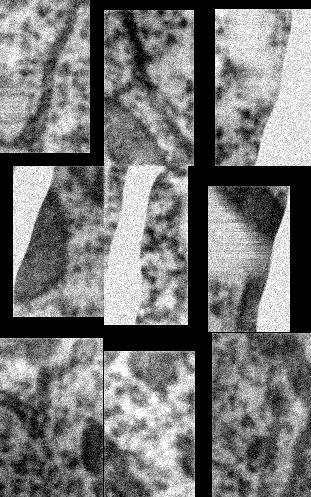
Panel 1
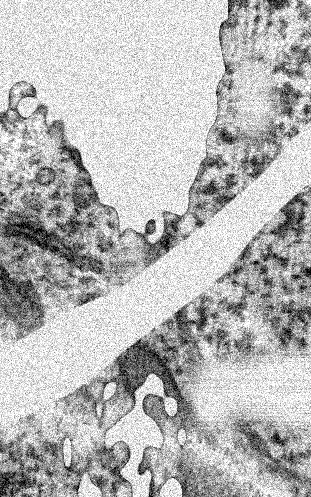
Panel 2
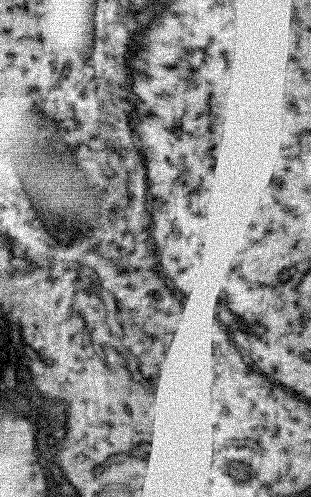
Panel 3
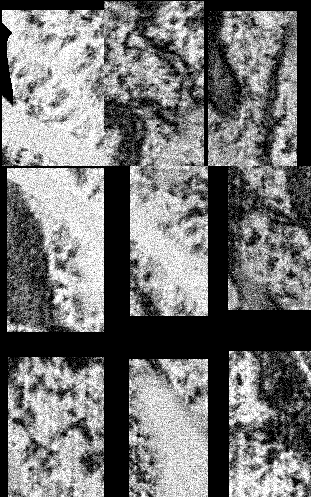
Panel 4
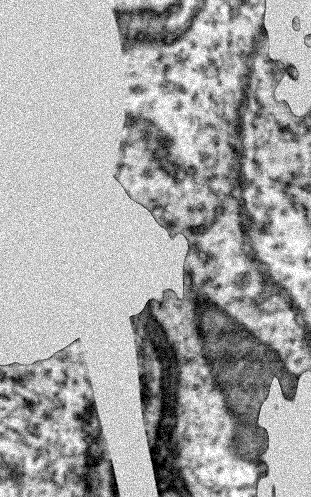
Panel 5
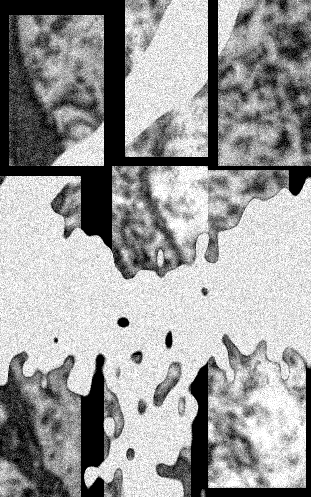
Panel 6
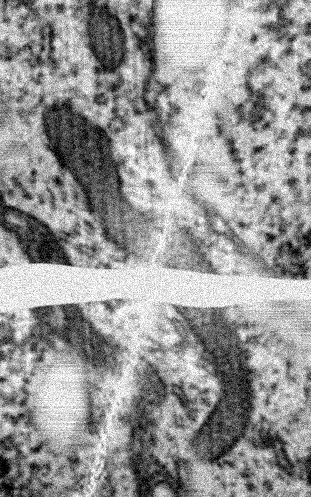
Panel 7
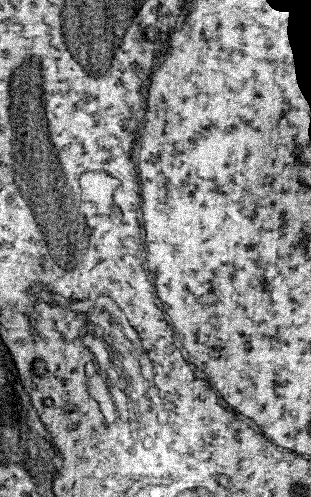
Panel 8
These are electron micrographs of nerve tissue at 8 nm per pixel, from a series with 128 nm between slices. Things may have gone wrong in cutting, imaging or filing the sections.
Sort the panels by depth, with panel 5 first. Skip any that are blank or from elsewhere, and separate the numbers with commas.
5, 2, 1, 7, 4, 3, 8, 6

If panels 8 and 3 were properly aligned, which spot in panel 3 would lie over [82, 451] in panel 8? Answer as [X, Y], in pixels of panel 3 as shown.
[67, 410]

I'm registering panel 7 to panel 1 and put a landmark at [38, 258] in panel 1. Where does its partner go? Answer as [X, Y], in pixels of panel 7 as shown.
[250, 391]

